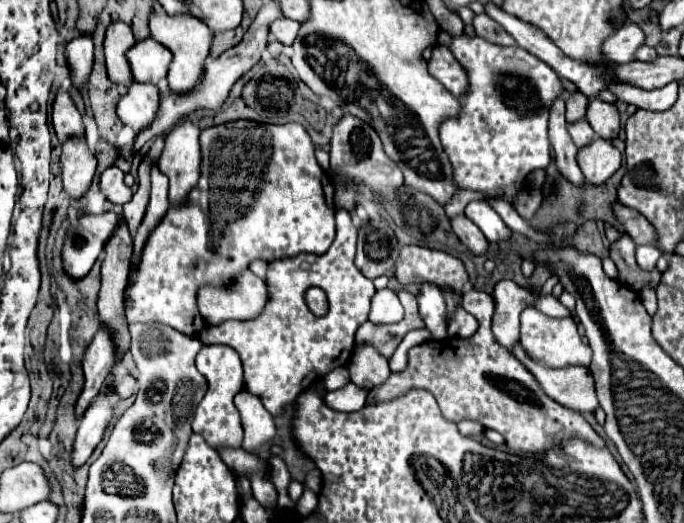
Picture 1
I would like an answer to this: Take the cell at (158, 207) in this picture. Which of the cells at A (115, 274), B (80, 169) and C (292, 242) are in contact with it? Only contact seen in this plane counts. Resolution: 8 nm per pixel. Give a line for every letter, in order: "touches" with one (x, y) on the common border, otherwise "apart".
A: touches (131, 255)
B: apart
C: touches (147, 239)

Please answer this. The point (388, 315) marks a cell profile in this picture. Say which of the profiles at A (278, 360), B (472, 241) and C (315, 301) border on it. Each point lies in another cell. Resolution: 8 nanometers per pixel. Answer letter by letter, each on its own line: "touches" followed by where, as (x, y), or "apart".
A: touches (370, 304)
B: apart
C: apart

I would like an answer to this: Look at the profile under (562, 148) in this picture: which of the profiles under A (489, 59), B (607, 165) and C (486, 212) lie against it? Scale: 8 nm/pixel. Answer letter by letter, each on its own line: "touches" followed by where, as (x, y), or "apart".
A: touches (548, 127)
B: touches (579, 166)
C: apart

